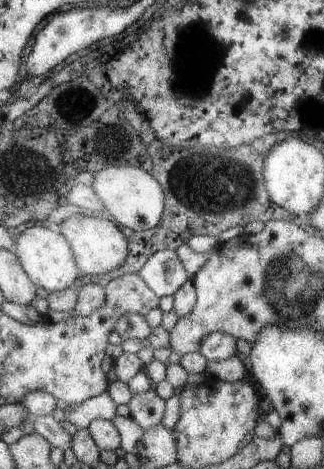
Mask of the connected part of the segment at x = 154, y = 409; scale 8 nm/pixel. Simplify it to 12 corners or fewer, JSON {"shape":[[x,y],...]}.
{"shape":[[153,388],[132,394],[129,416],[143,431],[158,426],[165,410]]}

